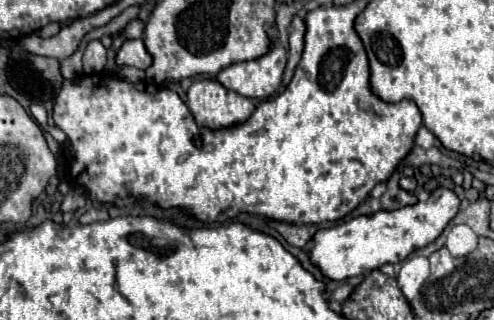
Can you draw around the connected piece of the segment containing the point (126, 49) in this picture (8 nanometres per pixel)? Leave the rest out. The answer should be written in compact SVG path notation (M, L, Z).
M124 40L124 44L120 46L114 62L116 62L116 72L120 72L124 66L134 66L134 68L144 70L152 64L152 58L146 52L142 40Z

